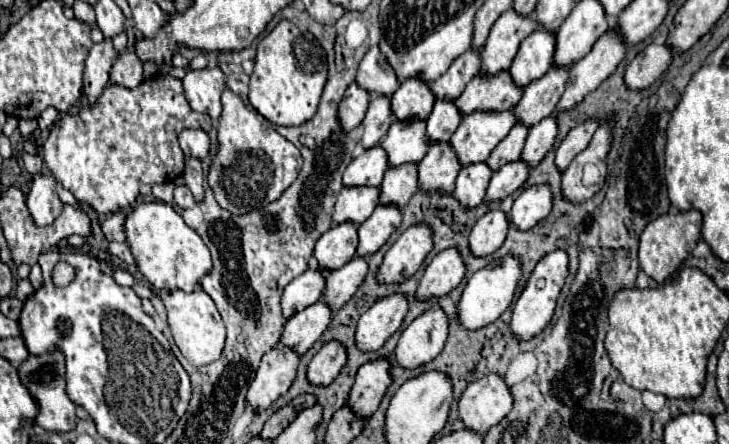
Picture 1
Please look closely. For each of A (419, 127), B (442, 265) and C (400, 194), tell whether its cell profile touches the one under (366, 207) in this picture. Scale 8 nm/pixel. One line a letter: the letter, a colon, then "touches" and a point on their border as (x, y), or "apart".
A: apart
B: apart
C: touches (377, 196)

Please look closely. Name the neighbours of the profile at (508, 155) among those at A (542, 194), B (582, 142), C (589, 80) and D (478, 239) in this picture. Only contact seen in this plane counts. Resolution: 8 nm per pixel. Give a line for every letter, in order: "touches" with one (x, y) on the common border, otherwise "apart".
A: apart
B: apart
C: apart
D: apart

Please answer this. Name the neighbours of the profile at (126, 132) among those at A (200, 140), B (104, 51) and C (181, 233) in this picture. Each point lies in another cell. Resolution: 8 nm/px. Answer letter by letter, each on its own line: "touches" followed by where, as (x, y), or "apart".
A: touches (177, 135)
B: touches (99, 95)
C: touches (132, 206)

